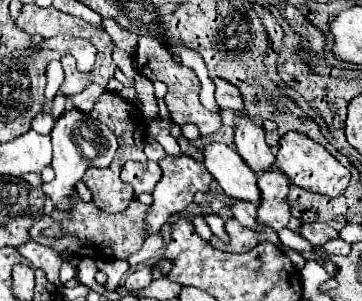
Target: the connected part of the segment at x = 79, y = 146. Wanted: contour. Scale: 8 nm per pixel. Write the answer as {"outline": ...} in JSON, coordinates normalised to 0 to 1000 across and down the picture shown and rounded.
{"outline":[[[210,359],[182,365],[171,392],[155,399],[149,432],[144,432],[144,478],[149,478],[149,525],[144,525],[144,558],[155,571],[155,591],[138,611],[116,618],[116,638],[144,664],[149,691],[166,704],[193,704],[199,698],[199,645],[210,631],[210,611],[227,598],[232,571],[249,555],[287,558],[315,532],[326,472],[309,432],[271,405],[243,392]]]}

